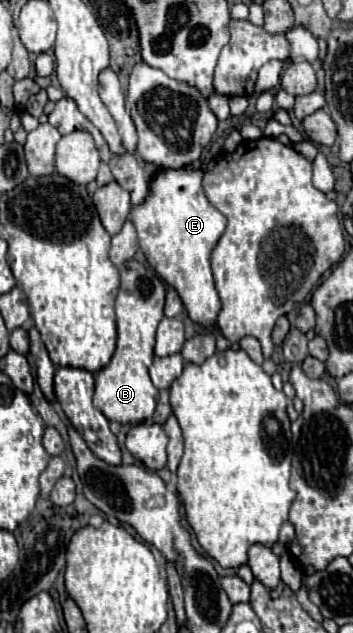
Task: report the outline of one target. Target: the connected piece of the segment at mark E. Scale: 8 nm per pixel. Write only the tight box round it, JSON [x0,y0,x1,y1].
[130,168,226,326]

